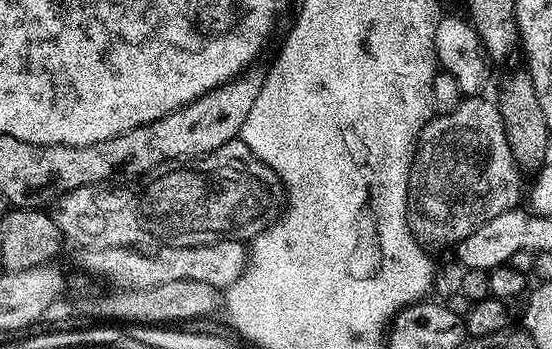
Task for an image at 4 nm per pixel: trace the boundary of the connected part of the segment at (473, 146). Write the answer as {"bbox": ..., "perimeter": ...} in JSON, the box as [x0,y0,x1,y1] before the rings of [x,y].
{"bbox":[409,97,523,249],"perimeter":[[[465,97],[458,107],[451,109],[451,113],[446,115],[434,114],[426,123],[425,128],[419,133],[417,138],[417,148],[413,150],[413,164],[409,167],[409,227],[413,230],[413,236],[418,239],[422,247],[434,249],[433,247],[456,248],[457,244],[462,243],[472,231],[479,229],[487,221],[499,217],[499,213],[512,211],[518,206],[517,198],[522,198],[523,187],[521,191],[522,172],[517,166],[515,157],[511,153],[511,145],[507,139],[503,117],[499,117],[499,109],[492,98],[486,97]]]}

